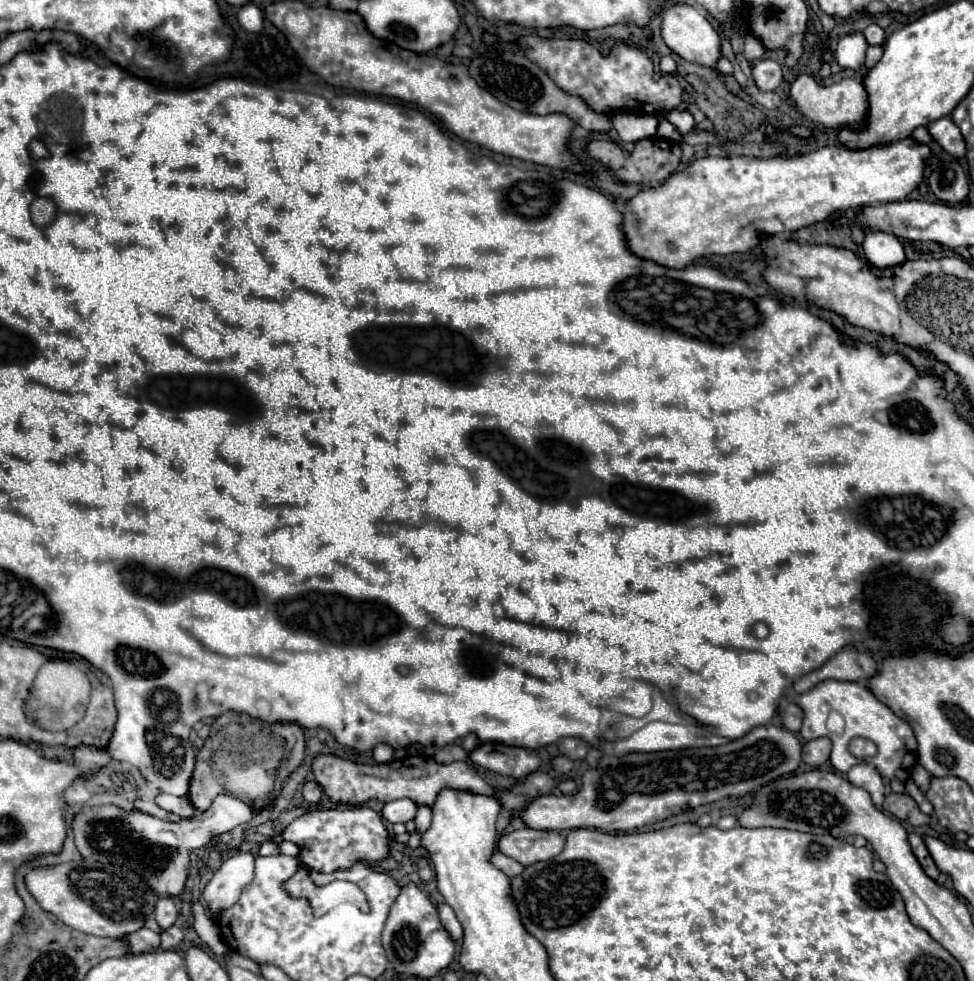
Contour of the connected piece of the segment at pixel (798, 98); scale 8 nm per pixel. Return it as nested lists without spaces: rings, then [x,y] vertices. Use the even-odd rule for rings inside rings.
[[[800,74],[792,86],[790,86],[790,94],[788,94],[788,104],[800,112],[808,122],[812,124],[824,124],[830,128],[840,128],[840,126],[862,126],[866,112],[868,112],[868,104],[866,104],[866,92],[862,88],[862,78],[844,78],[842,82],[830,84],[830,86],[822,86],[820,82],[814,80],[814,76],[810,74]]]

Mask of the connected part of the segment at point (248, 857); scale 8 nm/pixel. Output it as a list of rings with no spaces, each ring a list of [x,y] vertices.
[[[234,852],[230,858],[226,858],[202,894],[210,916],[218,918],[222,910],[234,906],[234,902],[238,902],[242,888],[252,880],[252,876],[254,876],[254,854]]]

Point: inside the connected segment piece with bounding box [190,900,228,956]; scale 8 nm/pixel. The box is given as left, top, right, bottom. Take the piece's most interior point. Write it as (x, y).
(207, 929)

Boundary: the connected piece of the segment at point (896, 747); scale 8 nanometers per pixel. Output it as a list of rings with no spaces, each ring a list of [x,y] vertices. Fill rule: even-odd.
[[[824,680],[820,684],[816,684],[812,690],[804,692],[804,694],[796,694],[796,696],[786,696],[786,700],[798,704],[804,710],[804,720],[802,720],[802,728],[800,734],[806,740],[818,738],[818,736],[828,736],[832,740],[832,754],[830,754],[830,762],[838,772],[848,772],[850,766],[856,764],[856,756],[852,756],[848,752],[848,742],[854,736],[862,736],[872,740],[878,746],[878,754],[872,758],[874,766],[878,768],[878,772],[884,778],[896,778],[900,782],[904,782],[908,778],[908,768],[914,764],[914,752],[916,752],[916,740],[912,734],[912,728],[900,720],[888,706],[884,706],[866,686],[862,686],[860,682],[842,682],[842,680]],[[838,712],[846,726],[842,734],[834,734],[826,728],[826,718],[828,714]]]

